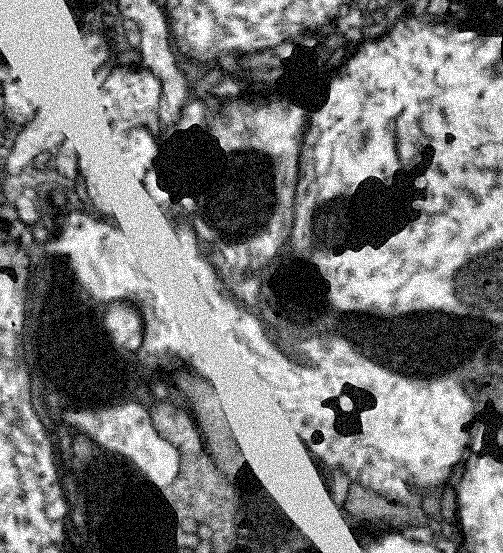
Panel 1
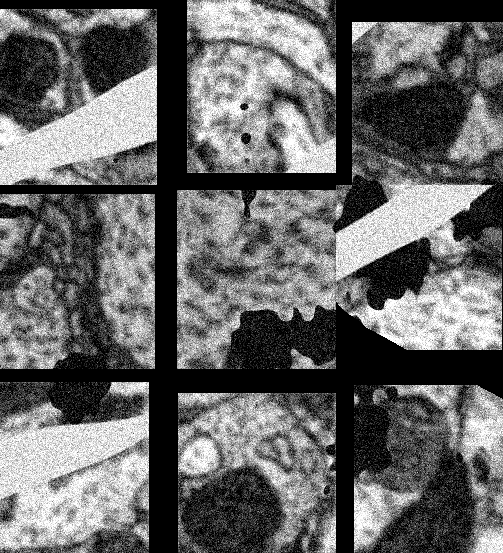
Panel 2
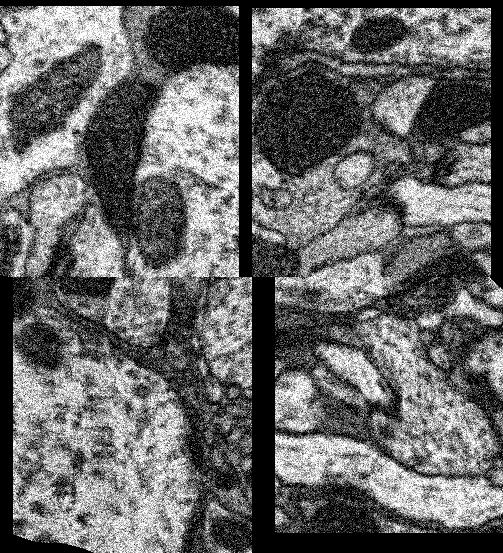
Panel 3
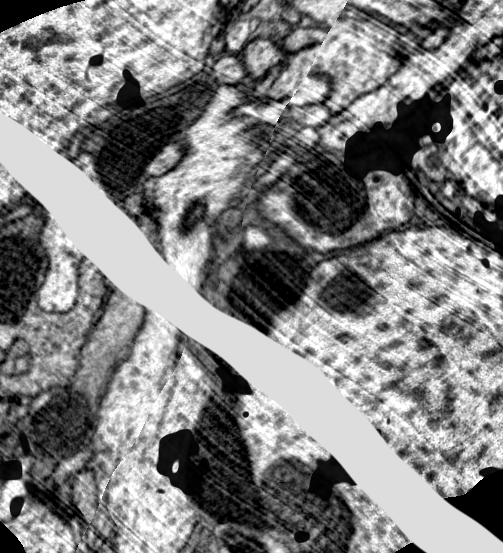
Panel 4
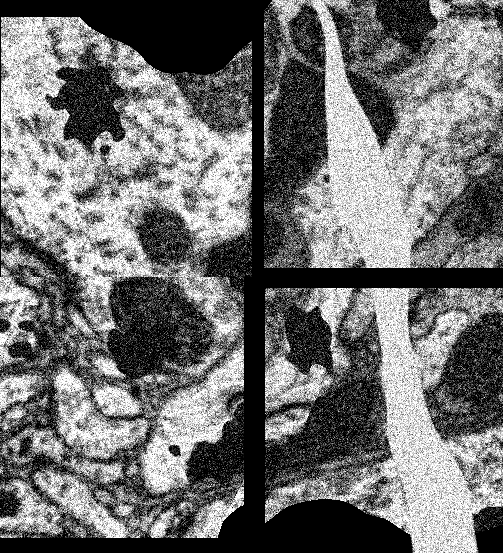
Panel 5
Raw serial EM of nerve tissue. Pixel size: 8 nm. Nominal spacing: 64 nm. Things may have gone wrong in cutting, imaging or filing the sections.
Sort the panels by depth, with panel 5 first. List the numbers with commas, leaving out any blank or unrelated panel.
5, 1, 4, 2, 3

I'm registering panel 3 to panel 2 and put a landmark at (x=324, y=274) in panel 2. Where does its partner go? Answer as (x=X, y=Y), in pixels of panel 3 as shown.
(x=213, y=180)

